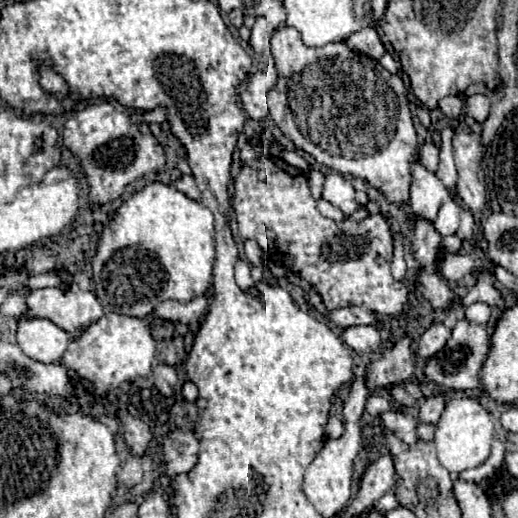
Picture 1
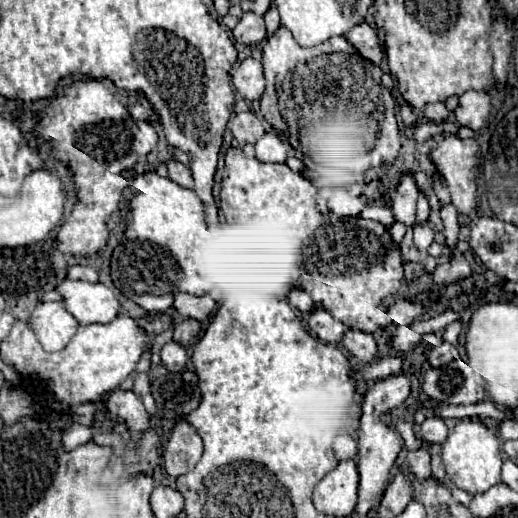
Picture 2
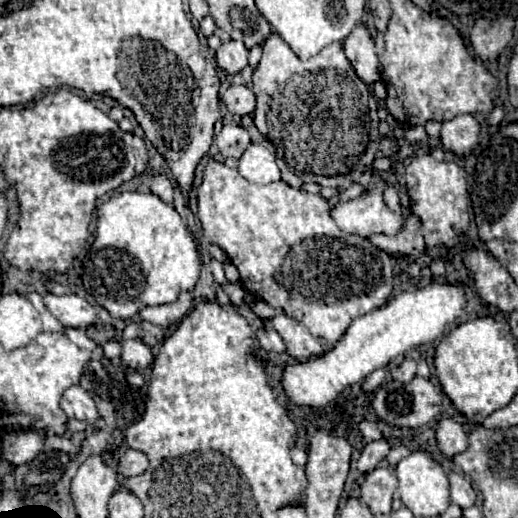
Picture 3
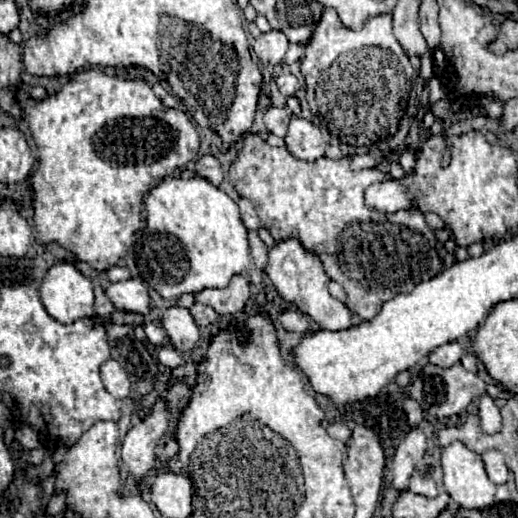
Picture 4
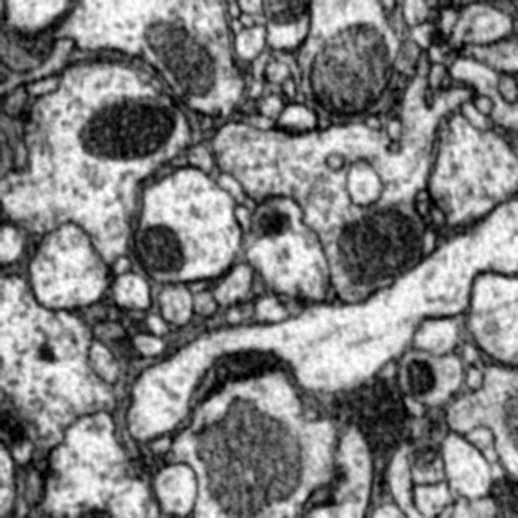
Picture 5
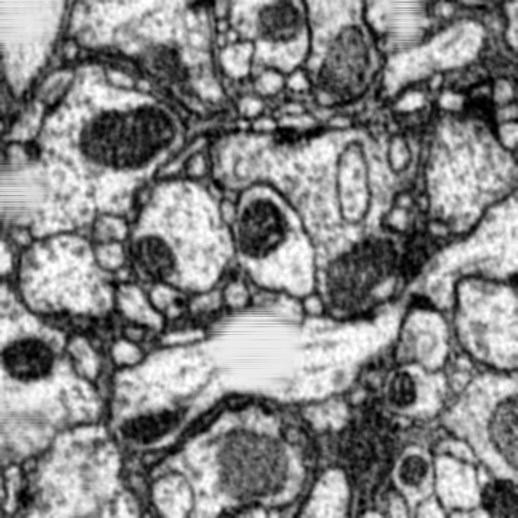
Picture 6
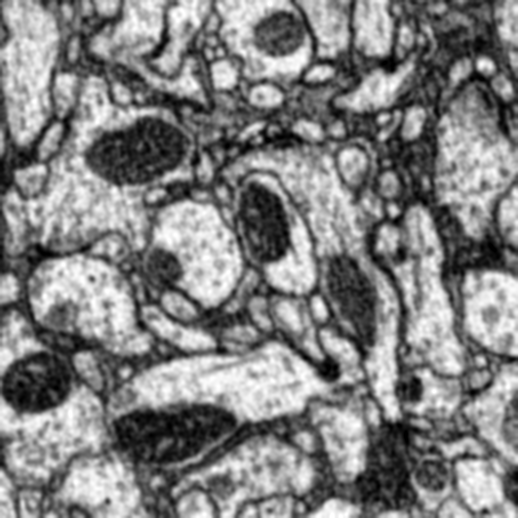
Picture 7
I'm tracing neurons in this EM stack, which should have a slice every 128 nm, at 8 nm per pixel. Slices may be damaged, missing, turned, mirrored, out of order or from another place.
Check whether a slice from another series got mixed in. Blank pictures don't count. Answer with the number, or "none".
none

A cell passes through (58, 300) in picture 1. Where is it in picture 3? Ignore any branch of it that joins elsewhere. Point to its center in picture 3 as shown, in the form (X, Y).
(72, 311)

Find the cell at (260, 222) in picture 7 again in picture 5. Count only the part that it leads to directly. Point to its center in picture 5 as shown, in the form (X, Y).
(289, 255)

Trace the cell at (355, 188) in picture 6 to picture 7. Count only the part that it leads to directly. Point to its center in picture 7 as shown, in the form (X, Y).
(352, 161)

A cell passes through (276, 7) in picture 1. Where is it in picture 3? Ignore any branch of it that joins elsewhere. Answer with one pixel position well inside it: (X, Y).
(232, 58)

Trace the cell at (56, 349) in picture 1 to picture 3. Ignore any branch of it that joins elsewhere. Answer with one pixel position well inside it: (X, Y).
(17, 321)

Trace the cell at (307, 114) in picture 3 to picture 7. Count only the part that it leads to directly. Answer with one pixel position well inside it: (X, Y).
(327, 9)

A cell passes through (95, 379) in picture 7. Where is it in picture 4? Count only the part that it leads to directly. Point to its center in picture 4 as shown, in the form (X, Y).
(115, 379)

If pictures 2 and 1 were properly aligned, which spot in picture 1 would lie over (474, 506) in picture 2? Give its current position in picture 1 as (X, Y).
(465, 490)

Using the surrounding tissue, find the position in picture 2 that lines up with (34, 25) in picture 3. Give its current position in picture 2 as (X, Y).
(44, 12)

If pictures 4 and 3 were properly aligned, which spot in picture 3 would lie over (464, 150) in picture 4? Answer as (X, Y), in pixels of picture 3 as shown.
(420, 165)

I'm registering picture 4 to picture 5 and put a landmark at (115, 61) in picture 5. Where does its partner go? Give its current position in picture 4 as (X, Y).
(130, 67)

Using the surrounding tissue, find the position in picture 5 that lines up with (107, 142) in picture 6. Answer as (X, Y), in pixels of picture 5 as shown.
(116, 131)

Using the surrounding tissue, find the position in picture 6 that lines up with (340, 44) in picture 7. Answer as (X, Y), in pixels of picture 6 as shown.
(345, 39)

